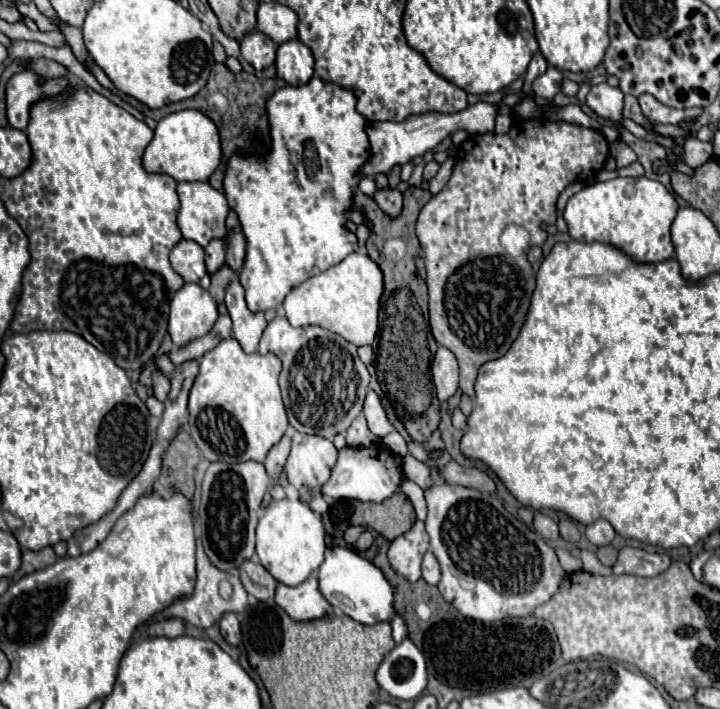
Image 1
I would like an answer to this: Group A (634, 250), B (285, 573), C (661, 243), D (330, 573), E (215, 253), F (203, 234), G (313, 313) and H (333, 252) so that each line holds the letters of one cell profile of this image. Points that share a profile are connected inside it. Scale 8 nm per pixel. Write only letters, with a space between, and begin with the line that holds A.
A C
B
D
E
F
G
H

